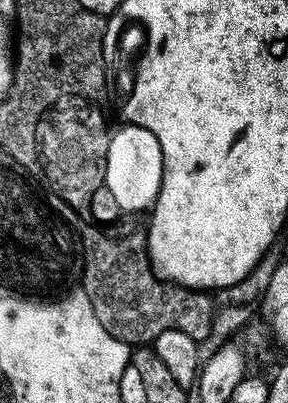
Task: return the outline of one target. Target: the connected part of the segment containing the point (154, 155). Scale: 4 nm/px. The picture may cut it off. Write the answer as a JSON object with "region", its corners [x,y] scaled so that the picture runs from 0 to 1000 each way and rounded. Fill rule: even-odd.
{"region":[[[434,308],[385,333],[372,370],[361,464],[396,501],[441,526],[521,519],[552,481],[566,442],[566,380],[545,342],[497,313]]]}

